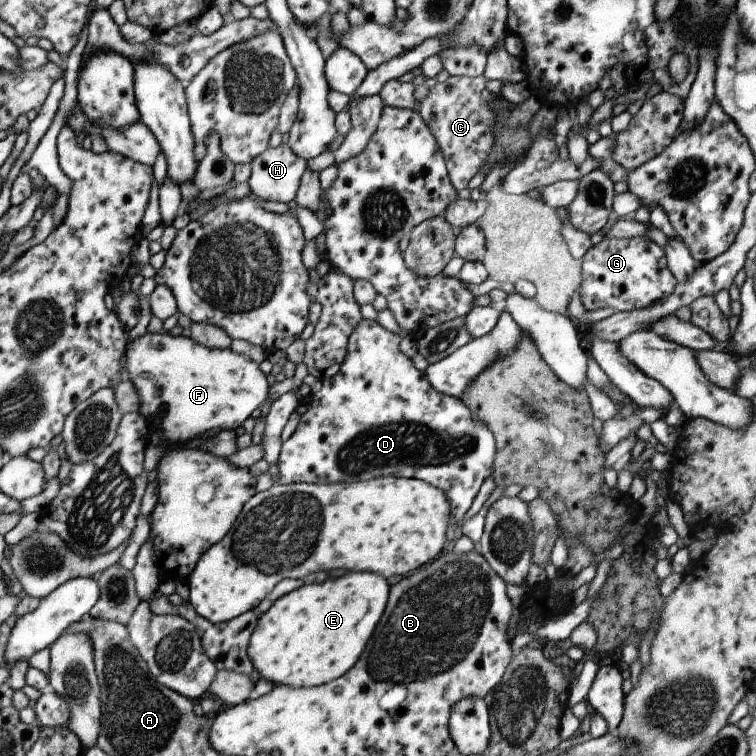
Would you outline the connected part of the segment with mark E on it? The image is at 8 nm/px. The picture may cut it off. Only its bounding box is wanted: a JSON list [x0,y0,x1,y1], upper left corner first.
[247,572,387,687]

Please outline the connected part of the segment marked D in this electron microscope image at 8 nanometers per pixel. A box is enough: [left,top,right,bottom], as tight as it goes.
[273,320,495,526]

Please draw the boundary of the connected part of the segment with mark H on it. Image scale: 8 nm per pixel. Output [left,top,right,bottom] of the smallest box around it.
[248,144,307,204]

